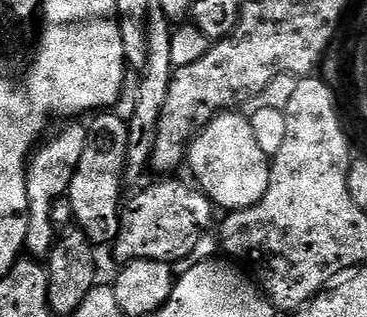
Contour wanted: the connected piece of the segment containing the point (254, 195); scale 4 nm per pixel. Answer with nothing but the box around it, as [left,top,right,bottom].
[186,112,271,212]

